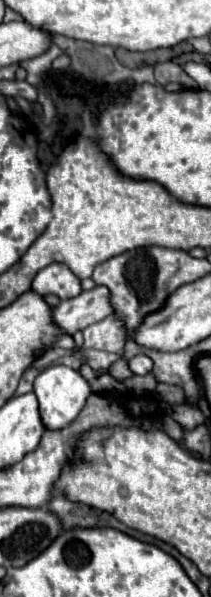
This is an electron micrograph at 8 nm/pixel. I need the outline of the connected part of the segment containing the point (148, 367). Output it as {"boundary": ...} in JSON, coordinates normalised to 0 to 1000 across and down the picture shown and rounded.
{"boundary":[[[635,595],[626,601],[607,601],[607,615],[635,628],[692,628],[720,621],[720,601],[692,595]]]}

